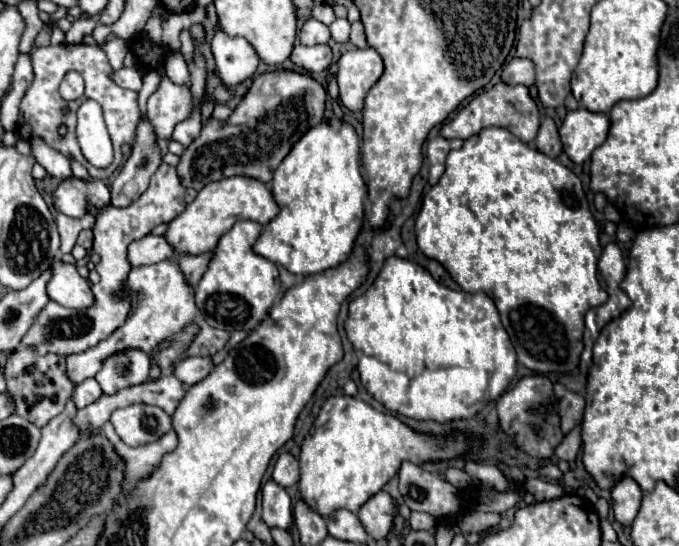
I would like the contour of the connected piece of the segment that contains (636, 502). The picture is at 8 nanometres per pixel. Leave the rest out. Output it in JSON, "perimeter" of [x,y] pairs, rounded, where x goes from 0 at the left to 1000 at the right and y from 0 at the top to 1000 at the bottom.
{"perimeter":[[[916,872],[913,883],[904,886],[898,908],[904,949],[913,960],[928,963],[943,930],[943,916],[946,916],[946,894],[940,890],[940,883],[928,872]]]}

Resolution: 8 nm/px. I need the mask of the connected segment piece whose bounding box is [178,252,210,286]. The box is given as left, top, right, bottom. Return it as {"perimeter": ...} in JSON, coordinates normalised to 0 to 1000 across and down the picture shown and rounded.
{"perimeter":[[[309,462],[300,469],[265,469],[262,484],[280,524],[289,524],[295,516],[295,505],[300,502],[300,491],[306,487],[306,469]]]}

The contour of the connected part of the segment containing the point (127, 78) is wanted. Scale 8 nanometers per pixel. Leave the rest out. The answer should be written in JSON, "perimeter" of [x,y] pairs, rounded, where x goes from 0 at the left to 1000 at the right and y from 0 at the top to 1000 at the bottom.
{"perimeter":[[[180,125],[180,128],[168,132],[165,143],[180,161],[189,161],[189,165],[197,165],[197,168],[203,168],[209,161],[209,139],[200,125]]]}

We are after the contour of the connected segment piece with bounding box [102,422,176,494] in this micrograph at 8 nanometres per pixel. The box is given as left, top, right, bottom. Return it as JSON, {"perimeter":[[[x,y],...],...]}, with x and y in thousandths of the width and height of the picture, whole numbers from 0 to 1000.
{"perimeter":[[[156,773],[150,780],[150,788],[159,799],[159,806],[165,806],[165,813],[171,813],[171,828],[177,828],[177,835],[183,835],[183,842],[189,842],[189,879],[183,879],[183,905],[200,890],[200,879],[206,879],[218,864],[224,864],[224,857],[236,846],[236,835],[242,835],[242,828],[250,828],[253,821],[259,821],[256,791],[247,791],[247,799],[239,799],[230,813],[191,821],[171,799],[165,777]]]}

